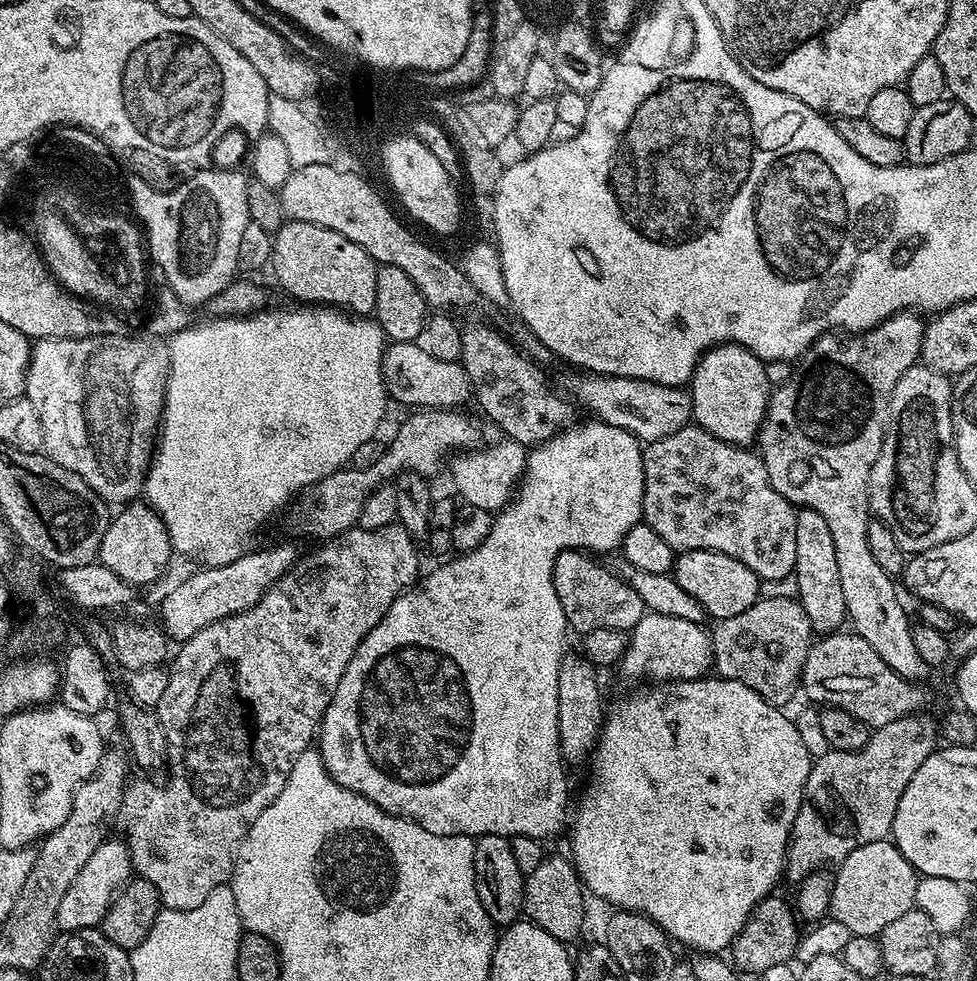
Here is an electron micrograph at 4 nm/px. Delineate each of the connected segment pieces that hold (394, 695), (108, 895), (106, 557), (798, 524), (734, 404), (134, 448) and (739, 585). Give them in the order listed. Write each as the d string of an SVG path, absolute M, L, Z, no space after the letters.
M588 418L588 421L586 421L586 422L585 422L585 424L580 424L580 425L578 425L578 424L579 424L579 423L577 423L577 424L576 424L576 425L575 425L575 426L569 426L569 427L567 427L567 428L565 428L565 429L564 429L564 430L563 430L563 431L560 431L560 432L559 432L559 433L557 433L557 435L556 435L556 436L552 436L552 437L550 437L550 439L549 439L549 440L547 440L547 441L545 441L545 442L544 442L544 443L542 443L542 444L538 444L538 445L535 445L535 447L533 447L533 448L532 448L532 449L531 449L531 451L529 451L529 452L528 452L528 453L527 453L527 456L526 456L526 463L525 463L525 465L524 465L524 475L523 475L523 477L522 477L522 479L521 479L521 481L520 481L520 483L519 483L519 485L518 485L518 495L517 495L517 496L516 496L516 497L515 497L515 499L513 499L513 500L512 500L512 501L511 501L511 503L509 503L509 504L508 504L508 505L507 505L507 506L505 506L505 507L503 507L503 508L501 508L501 509L500 509L500 511L499 511L499 512L497 512L497 513L495 513L495 516L494 516L494 519L493 519L493 522L492 522L492 529L490 529L490 530L489 530L489 533L488 533L488 534L486 534L486 538L485 538L485 540L484 540L484 541L482 541L482 542L481 542L481 544L480 544L480 545L479 545L479 546L477 546L477 548L476 548L476 549L474 549L474 550L472 550L472 551L465 551L465 552L464 552L464 553L463 553L463 554L460 554L460 555L457 555L457 556L456 556L456 557L458 557L458 558L457 558L457 560L452 560L452 559L449 559L449 560L448 560L448 561L447 561L447 562L444 562L444 563L448 563L448 562L449 562L449 564L444 564L444 565L442 565L442 566L441 566L441 568L436 568L436 569L434 569L434 570L433 570L433 572L432 572L432 573L430 573L430 574L429 574L429 576L428 576L428 577L426 577L426 576L427 576L427 575L425 575L425 576L424 576L424 577L423 577L423 579L421 579L421 580L420 580L420 581L419 581L419 583L417 583L417 584L416 584L416 585L415 585L415 586L413 586L413 587L411 587L411 588L409 588L409 589L408 589L408 591L406 591L406 592L403 592L403 594L402 594L402 595L401 595L401 596L399 596L399 597L398 597L398 598L397 598L397 600L396 600L396 601L394 601L394 602L393 602L393 603L392 603L392 605L391 605L391 606L390 606L390 610L386 610L386 614L385 614L385 615L384 615L384 617L383 617L383 618L382 618L382 622L378 622L378 626L374 626L374 630L370 630L370 634L366 634L366 638L362 638L362 642L361 642L361 643L360 643L360 645L359 645L359 646L358 646L358 650L354 650L354 654L353 654L353 655L352 655L352 657L351 657L351 658L350 658L350 662L349 662L349 663L348 663L348 665L347 665L347 666L346 666L346 670L345 670L345 671L344 671L344 673L343 673L343 674L342 674L342 678L341 678L341 679L340 679L340 681L339 681L339 682L338 682L338 686L337 686L337 687L336 687L336 689L335 689L335 690L334 690L334 694L333 694L333 695L332 695L332 701L331 701L331 702L330 702L330 706L329 706L329 707L328 707L328 709L327 709L327 710L326 710L326 714L325 714L325 715L324 715L324 719L323 719L323 720L321 720L321 722L320 722L320 726L319 726L319 729L318 729L318 744L319 744L319 740L320 740L320 745L318 745L318 751L319 751L319 753L320 753L320 757L321 757L321 758L322 758L322 762L323 762L323 763L324 763L324 765L325 765L325 766L326 766L326 770L327 770L327 771L328 771L328 773L329 773L329 774L330 774L330 778L334 778L334 782L338 782L338 786L346 786L346 790L350 790L350 791L351 791L351 792L357 792L357 793L358 793L358 794L362 794L362 795L363 795L363 796L365 796L365 797L366 797L366 799L368 799L368 800L369 800L369 801L370 801L370 802L374 802L374 806L378 806L378 807L379 807L379 808L381 808L381 810L382 810L382 811L384 811L384 812L388 812L388 813L390 813L390 815L391 815L391 816L401 816L401 817L402 817L402 818L406 818L406 819L407 819L407 820L415 820L415 822L416 822L416 824L417 824L417 825L418 825L418 826L422 826L422 830L430 830L430 834L442 834L442 835L443 835L443 836L471 836L471 837L473 837L473 838L475 838L475 837L477 837L477 836L484 836L484 835L485 835L485 834L498 834L498 835L499 835L499 836L506 836L506 837L509 837L509 838L511 838L511 837L514 837L514 836L529 836L529 837L530 837L530 838L534 838L534 839L535 839L535 840L539 840L539 841L541 841L541 842L544 842L544 841L547 841L547 839L546 839L546 838L547 838L547 836L552 836L552 835L554 835L554 834L555 834L555 832L556 832L556 831L558 831L558 830L559 830L559 828L560 828L560 827L562 827L562 826L563 826L563 824L564 824L564 827L565 827L565 824L566 824L566 816L565 816L565 820L564 820L564 807L566 807L566 806L567 806L567 804L568 804L568 780L567 780L567 778L566 778L566 777L564 777L564 769L566 769L566 764L565 764L565 762L564 762L564 760L562 760L562 759L561 759L561 753L560 753L560 744L559 744L559 720L558 720L558 674L559 674L559 668L560 668L560 667L561 667L561 666L562 666L562 664L563 664L563 660L564 660L564 657L565 657L565 655L566 655L566 649L564 649L564 643L566 643L566 642L567 642L567 640L568 640L568 636L569 636L569 637L570 637L570 629L569 629L569 627L568 627L568 619L567 619L567 618L566 618L566 614L565 614L565 613L564 613L564 611L563 611L563 610L562 610L562 602L558 602L558 594L557 594L557 593L556 593L556 591L554 591L554 578L553 578L553 577L552 577L552 575L553 575L553 574L554 574L554 562L555 562L555 561L556 561L556 559L557 559L557 558L558 558L558 554L559 554L559 553L560 553L560 552L567 552L567 551L569 551L569 550L587 550L587 551L588 551L588 552L589 552L589 553L592 553L592 554L597 554L597 553L596 553L596 552L608 552L608 551L610 551L610 550L611 550L611 548L616 548L616 549L619 549L619 548L620 548L620 547L621 547L621 545L623 545L623 542L624 542L624 539L625 539L625 538L626 538L626 534L627 534L627 533L628 533L628 532L629 532L629 531L630 531L630 529L632 529L632 527L633 527L633 526L635 526L635 524L639 524L639 523L641 523L641 520L642 520L642 517L643 517L643 515L644 515L644 448L643 448L643 447L642 447L642 444L641 444L641 441L639 441L639 440L637 440L637 439L636 439L636 437L634 437L634 436L632 436L632 435L631 435L631 434L630 434L630 433L629 433L629 432L627 432L627 431L626 431L626 430L622 430L622 429L621 429L621 428L619 428L619 427L618 427L618 426L610 426L610 425L609 425L609 424L607 424L607 423L606 423L606 422L602 422L602 421L601 421L601 420L597 420L597 419L595 419L595 418Z
M109 838L105 840L94 854L90 854L90 862L78 870L78 878L70 882L70 890L66 890L66 898L62 898L62 906L58 906L56 927L61 933L77 932L83 928L94 928L103 925L104 915L110 910L120 889L128 883L133 875L132 859L128 853L128 845L123 839Z
M132 502L117 512L120 513L117 516L115 513L108 521L108 529L100 547L99 563L133 586L154 583L163 574L168 559L174 556L172 544L168 541L168 531L159 512L147 502Z
M800 508L794 522L794 542L796 543L796 596L802 610L806 610L806 618L810 618L810 626L817 637L831 636L845 627L848 620L846 598L842 595L842 581L838 574L838 554L834 554L834 537L830 535L830 526L826 526L826 518L818 514L818 510Z
M719 344L696 363L690 381L692 420L728 444L748 446L759 437L774 385L766 378L765 361L740 344Z
M149 336L46 338L32 344L24 391L30 402L34 402L38 418L42 418L43 451L66 470L78 474L112 506L127 505L143 493L144 478L158 439L160 417L164 414L164 391L172 350L163 339Z
M714 550L679 553L670 574L676 579L678 586L686 590L686 594L692 594L694 598L698 598L698 602L702 602L705 613L713 621L734 618L734 614L750 610L750 606L754 606L762 596L762 582L754 574L754 570L750 570L750 566L738 562L738 558L730 558Z

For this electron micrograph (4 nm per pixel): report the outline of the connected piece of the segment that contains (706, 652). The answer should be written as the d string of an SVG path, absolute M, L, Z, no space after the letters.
M648 612L630 629L628 649L618 671L628 680L640 680L636 682L667 682L699 680L707 677L712 667L712 638L707 627Z

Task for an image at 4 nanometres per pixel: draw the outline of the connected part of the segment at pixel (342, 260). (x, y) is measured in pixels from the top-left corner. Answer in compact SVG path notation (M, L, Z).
M288 220L272 237L272 258L270 261L270 272L276 275L276 280L293 296L293 301L303 302L308 306L338 306L347 310L352 314L372 314L375 313L375 276L378 265L375 260L370 258L370 254L366 254L366 250L362 250L362 246L358 246L354 242L350 242L350 238L346 238L342 234L338 234L338 230L330 230L326 226L318 226L310 222L302 222L301 220Z

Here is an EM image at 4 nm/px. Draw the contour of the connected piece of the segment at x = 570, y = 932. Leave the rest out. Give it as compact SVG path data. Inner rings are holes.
M548 854L524 881L523 915L558 941L576 940L584 928L584 896L586 889L571 859Z

